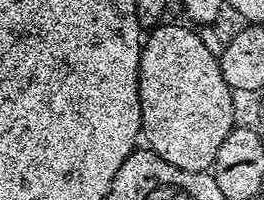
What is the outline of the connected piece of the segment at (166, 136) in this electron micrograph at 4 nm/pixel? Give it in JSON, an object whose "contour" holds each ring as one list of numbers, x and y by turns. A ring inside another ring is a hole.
{"contour":[[160,23,142,41,139,53,141,132,151,151,165,158,165,162,181,170,205,172,214,165,221,142,236,127,236,97,221,74,219,56,205,46,202,35,194,27,183,24]]}

